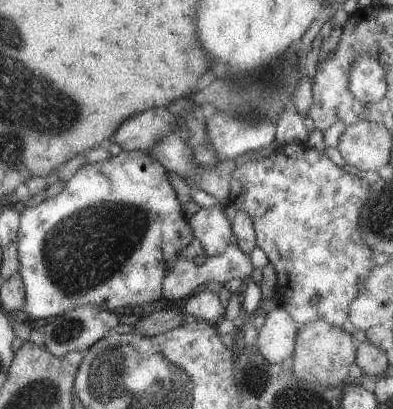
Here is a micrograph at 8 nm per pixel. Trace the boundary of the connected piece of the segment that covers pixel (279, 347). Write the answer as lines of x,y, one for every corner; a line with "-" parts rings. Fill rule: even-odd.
277,306
269,313
266,313
265,322
257,332
255,347
261,352
261,355
269,361
270,364
281,364
287,358
292,357
294,352
294,343
297,332
300,327
290,318
290,315
281,306

